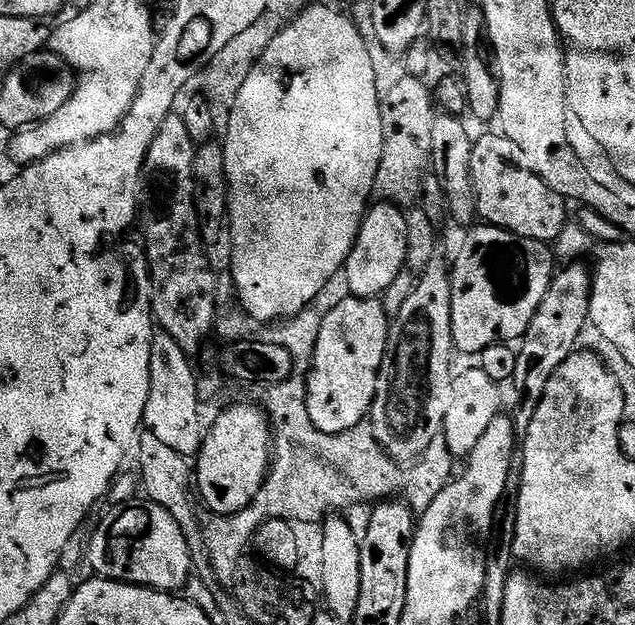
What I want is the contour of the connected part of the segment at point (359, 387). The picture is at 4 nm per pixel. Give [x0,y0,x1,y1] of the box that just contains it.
[308,296,390,434]

